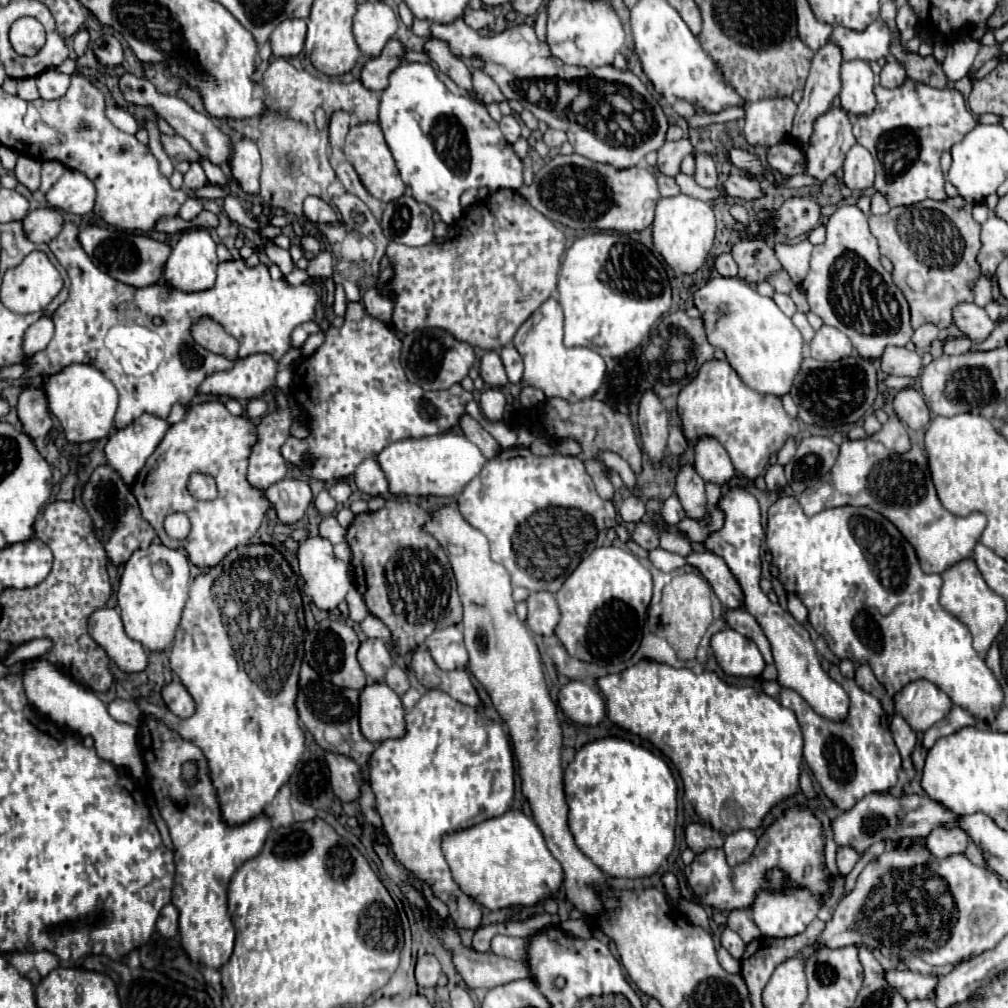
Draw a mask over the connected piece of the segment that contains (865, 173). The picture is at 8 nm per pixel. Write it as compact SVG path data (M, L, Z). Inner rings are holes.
M854 145L844 161L844 183L848 189L870 189L874 183L874 159L862 145Z

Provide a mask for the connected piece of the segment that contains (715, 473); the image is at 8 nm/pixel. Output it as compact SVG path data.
M702 437L694 453L694 467L706 483L716 483L720 487L730 483L730 479L734 477L734 467L726 449L718 441L714 441L712 437Z

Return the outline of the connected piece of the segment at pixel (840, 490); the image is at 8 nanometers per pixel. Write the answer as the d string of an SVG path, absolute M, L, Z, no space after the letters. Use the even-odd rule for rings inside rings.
M870 439L842 443L830 473L800 495L800 505L808 517L842 505L864 505L882 513L914 545L924 573L944 573L950 565L972 557L986 529L986 517L982 513L958 517L942 507L930 479L926 453L918 445L912 445L904 455L894 455L882 443Z

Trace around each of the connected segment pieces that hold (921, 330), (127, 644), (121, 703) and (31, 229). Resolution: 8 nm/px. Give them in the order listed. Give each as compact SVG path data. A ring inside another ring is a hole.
M926 323L926 325L922 325L922 327L918 327L918 329L914 331L912 341L914 341L914 345L916 345L918 349L928 349L928 347L930 347L930 343L932 343L938 335L940 335L938 327L936 327L936 325Z
M100 609L90 615L88 621L90 637L108 653L108 657L126 673L144 671L148 665L146 649L128 639L116 609Z
M114 699L108 705L108 713L118 723L128 723L132 727L136 727L138 721L140 721L140 717L142 717L138 701L134 701L134 699L130 699L130 701L126 701L126 699Z
M46 207L46 209L30 211L28 217L22 221L22 225L24 225L30 241L48 243L60 233L64 219L62 219L60 211L56 211L54 207Z

